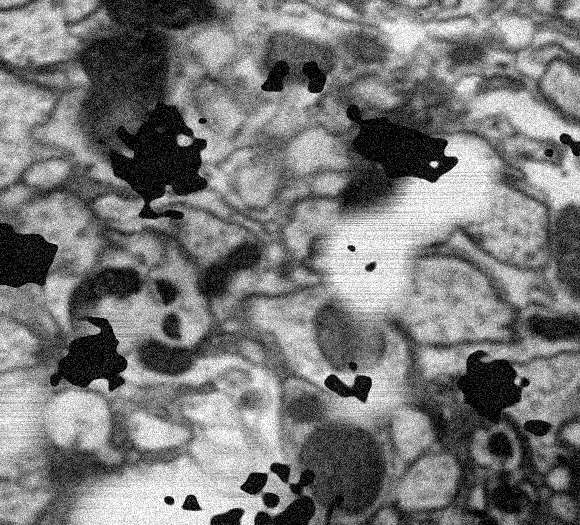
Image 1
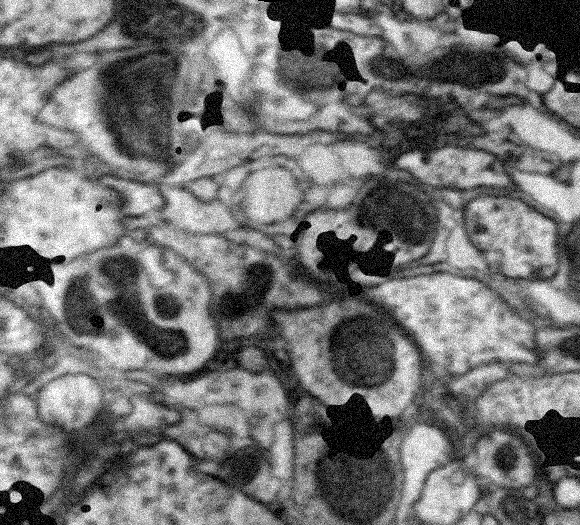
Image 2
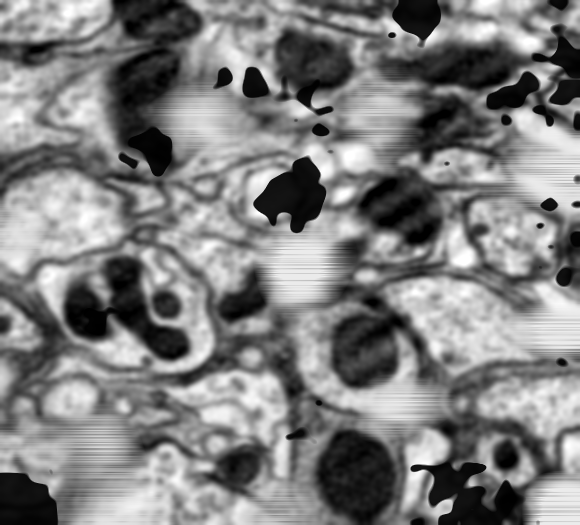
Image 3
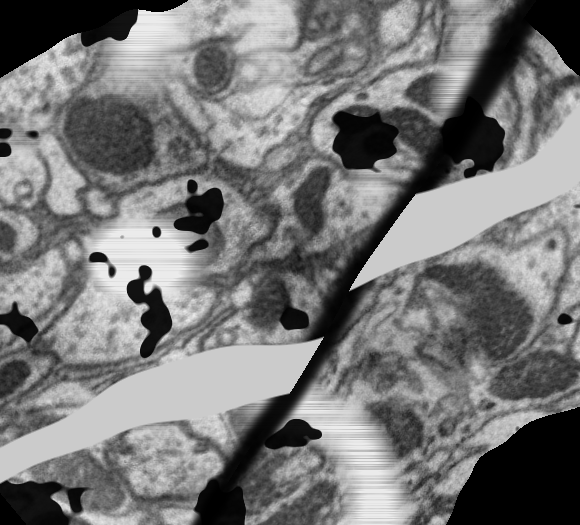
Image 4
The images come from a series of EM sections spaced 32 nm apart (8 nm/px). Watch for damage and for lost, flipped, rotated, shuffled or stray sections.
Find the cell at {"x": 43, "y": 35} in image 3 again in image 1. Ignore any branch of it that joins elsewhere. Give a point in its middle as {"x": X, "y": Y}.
{"x": 57, "y": 29}

